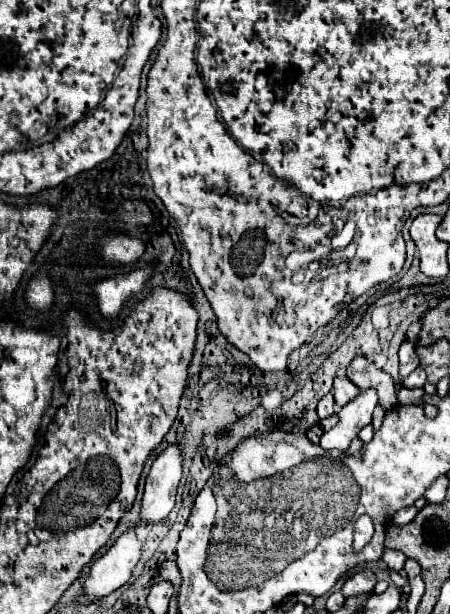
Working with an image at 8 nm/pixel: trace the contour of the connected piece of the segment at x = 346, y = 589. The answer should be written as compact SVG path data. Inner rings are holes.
M367 568L367 570L361 570L357 574L353 574L345 584L343 584L343 594L345 596L359 596L359 594L367 594L367 592L373 592L373 586L377 584L377 578L375 574Z

